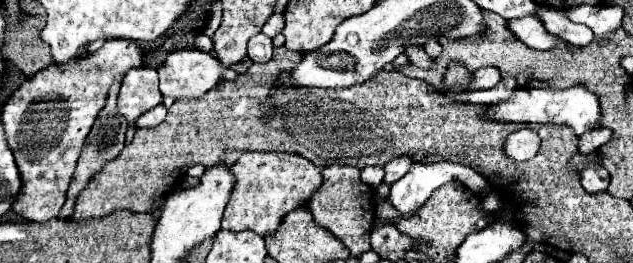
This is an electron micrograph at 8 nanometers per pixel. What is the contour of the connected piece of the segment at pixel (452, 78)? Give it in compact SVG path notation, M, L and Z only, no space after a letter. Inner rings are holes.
M451 62L444 78L444 84L449 86L449 89L442 93L448 95L449 92L465 92L463 86L471 82L471 76L473 76L473 74L469 74L467 68L461 68L461 64Z

